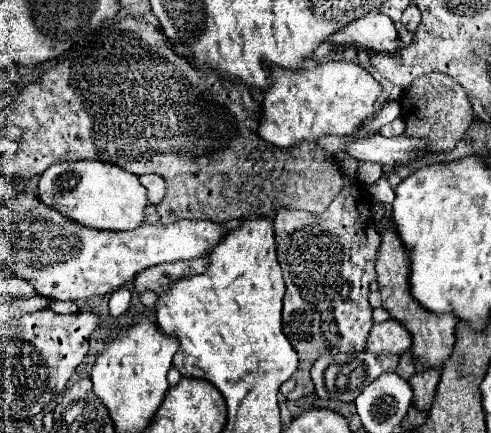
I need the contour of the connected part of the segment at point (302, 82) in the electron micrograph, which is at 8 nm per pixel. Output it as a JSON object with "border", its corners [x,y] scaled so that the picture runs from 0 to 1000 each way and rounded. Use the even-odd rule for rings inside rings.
{"border":[[[668,141],[611,164],[554,155],[550,206],[538,210],[534,233],[538,270],[530,279],[530,316],[582,344],[664,312],[721,312],[737,279],[762,266],[762,238],[774,210],[778,201],[749,164],[705,141]]]}

